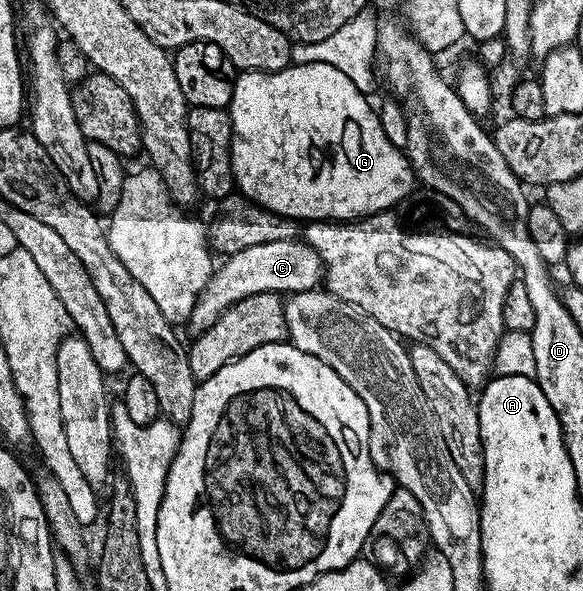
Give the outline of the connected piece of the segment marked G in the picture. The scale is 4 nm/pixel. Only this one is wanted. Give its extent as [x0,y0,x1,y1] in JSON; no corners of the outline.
[229,63,415,223]

